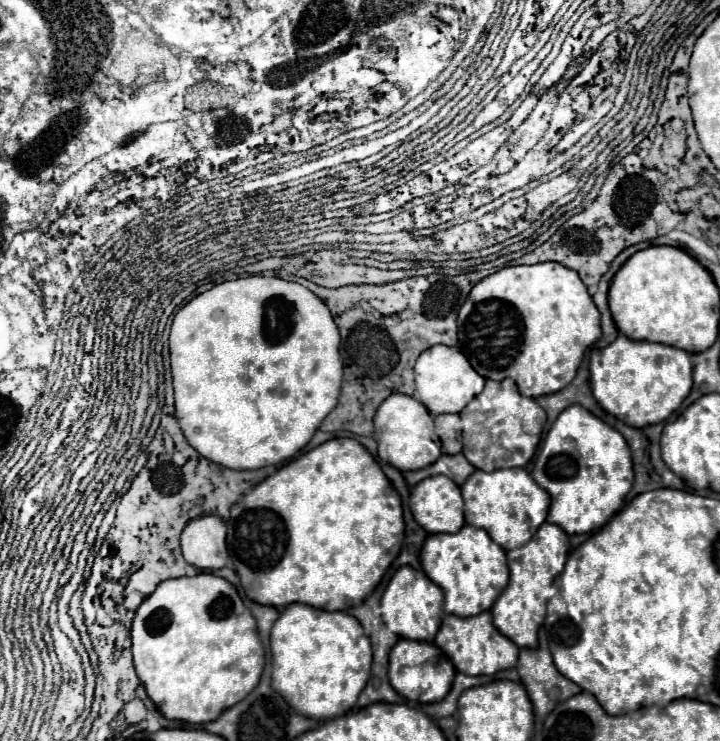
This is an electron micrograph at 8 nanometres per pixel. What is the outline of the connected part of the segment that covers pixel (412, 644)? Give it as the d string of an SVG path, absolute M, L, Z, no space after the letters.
M400 639L392 651L390 651L390 685L406 699L420 701L420 703L436 703L446 697L446 693L452 687L456 669L446 657L444 651L440 651L434 643L422 643L422 641L410 641Z

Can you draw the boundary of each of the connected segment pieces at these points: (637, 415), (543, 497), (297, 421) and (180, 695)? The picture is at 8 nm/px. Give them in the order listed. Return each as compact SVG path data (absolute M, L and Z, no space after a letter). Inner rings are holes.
M618 335L614 343L610 343L604 349L594 349L590 355L590 387L598 401L598 405L620 419L622 423L630 427L646 427L666 421L688 397L692 389L692 361L690 355L682 349L662 345L662 343L650 343L650 341L632 341L626 335Z
M498 469L492 473L474 471L462 485L462 497L466 523L484 529L506 553L514 547L522 547L522 543L528 543L534 537L534 531L546 521L550 507L550 495L534 483L526 469Z
M252 275L200 293L176 313L170 331L176 419L186 441L202 457L234 471L292 459L338 403L344 371L338 345L338 327L326 303L300 283Z
M212 573L168 579L144 599L132 621L136 673L166 719L202 725L242 701L260 681L264 647L238 591Z

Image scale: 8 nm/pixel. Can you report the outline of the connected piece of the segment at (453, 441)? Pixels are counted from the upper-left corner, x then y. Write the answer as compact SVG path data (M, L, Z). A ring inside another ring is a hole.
M436 415L436 435L442 443L442 453L456 455L462 451L462 429L460 429L460 415Z

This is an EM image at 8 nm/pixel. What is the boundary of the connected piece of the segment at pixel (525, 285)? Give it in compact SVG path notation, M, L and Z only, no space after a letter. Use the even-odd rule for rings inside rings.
M536 263L504 267L474 285L458 313L460 351L484 379L514 379L526 397L550 395L564 389L576 375L584 351L602 337L600 313L576 271L560 263Z

